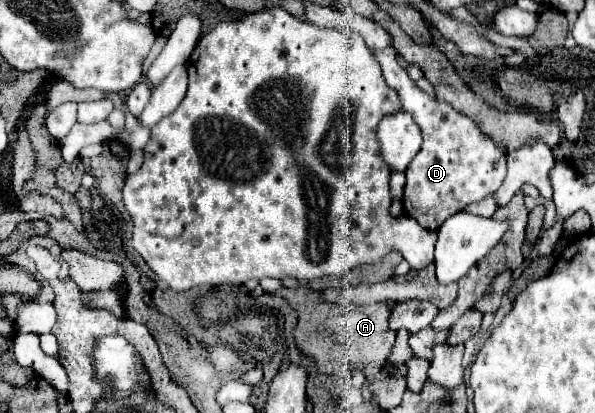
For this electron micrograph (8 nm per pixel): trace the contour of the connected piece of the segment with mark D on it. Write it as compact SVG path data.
M396 50L374 52L374 56L382 66L388 86L398 92L402 110L412 114L424 138L422 150L406 168L406 186L402 198L404 210L420 226L438 230L446 218L464 210L466 204L484 200L498 190L502 178L506 176L506 154L468 116L456 112L448 102L440 102L420 90L410 80L406 70L396 62Z

